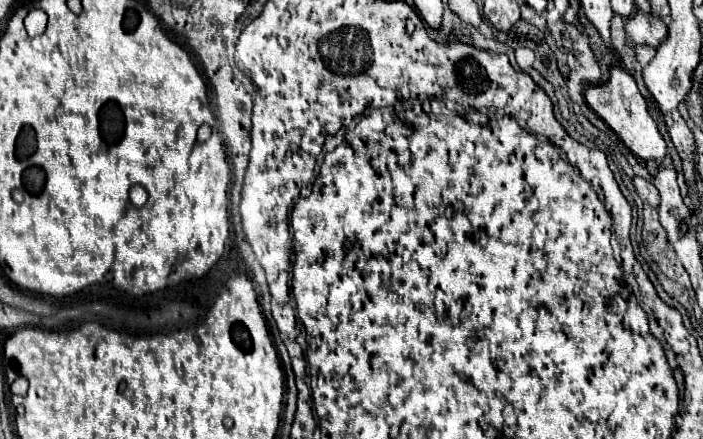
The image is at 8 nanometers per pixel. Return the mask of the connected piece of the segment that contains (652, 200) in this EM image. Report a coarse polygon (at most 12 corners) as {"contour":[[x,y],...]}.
{"contour":[[635,176],[633,186],[653,208],[661,202],[653,182]]}

